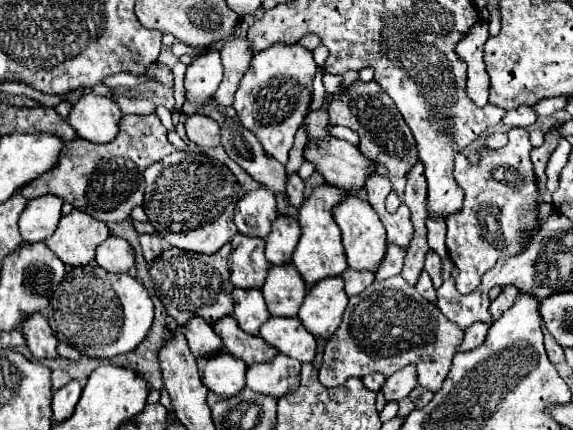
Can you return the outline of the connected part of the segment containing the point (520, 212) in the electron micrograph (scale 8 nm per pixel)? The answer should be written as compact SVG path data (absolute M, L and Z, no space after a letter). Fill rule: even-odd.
M516 127L508 131L508 145L502 149L480 149L480 161L470 163L462 153L456 155L454 175L464 189L464 207L452 219L446 219L446 247L454 265L460 269L456 277L458 291L470 293L480 283L480 277L496 265L500 257L518 255L528 239L540 227L540 195L536 175L530 161L528 129ZM528 231L528 237L524 237Z

